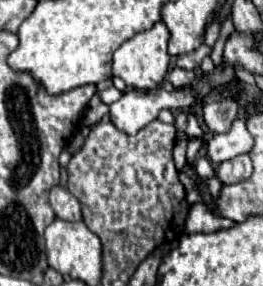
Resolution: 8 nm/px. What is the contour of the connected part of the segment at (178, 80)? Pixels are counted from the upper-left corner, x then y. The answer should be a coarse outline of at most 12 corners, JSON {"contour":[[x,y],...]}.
{"contour":[[175,67],[166,80],[175,88],[189,84],[195,78],[193,70]]}

